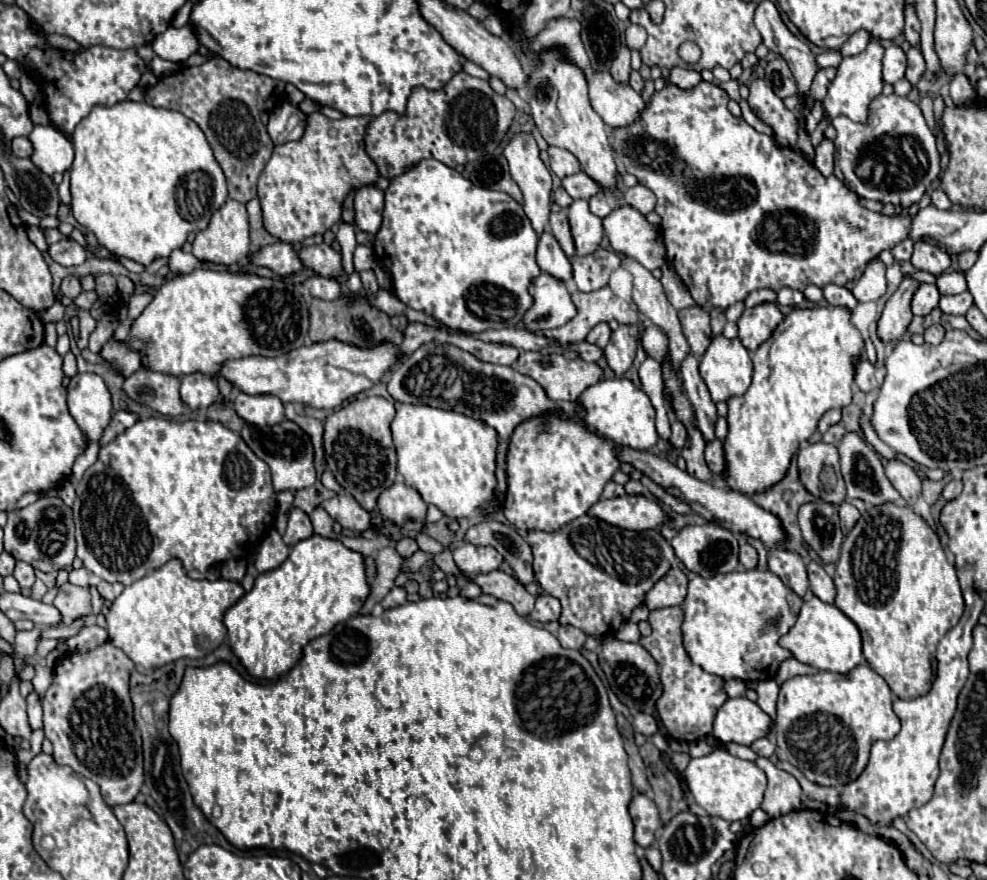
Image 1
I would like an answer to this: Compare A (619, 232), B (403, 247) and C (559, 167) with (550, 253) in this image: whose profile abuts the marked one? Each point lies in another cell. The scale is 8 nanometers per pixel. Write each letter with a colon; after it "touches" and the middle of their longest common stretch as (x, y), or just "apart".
A: apart
B: touches (535, 255)
C: apart

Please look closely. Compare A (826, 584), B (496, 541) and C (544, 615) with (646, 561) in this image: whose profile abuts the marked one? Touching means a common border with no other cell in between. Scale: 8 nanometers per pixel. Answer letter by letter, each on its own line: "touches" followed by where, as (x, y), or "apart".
A: apart
B: touches (532, 556)
C: touches (558, 601)

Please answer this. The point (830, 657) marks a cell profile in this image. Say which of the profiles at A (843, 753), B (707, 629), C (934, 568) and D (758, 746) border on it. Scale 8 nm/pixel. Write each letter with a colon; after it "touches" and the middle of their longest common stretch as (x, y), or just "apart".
A: touches (841, 673)
B: touches (788, 631)
C: touches (856, 627)
D: apart

